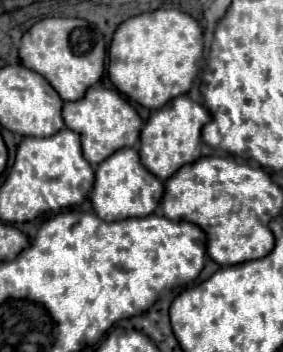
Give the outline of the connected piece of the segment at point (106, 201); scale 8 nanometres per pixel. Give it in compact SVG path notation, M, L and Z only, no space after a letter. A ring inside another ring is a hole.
M120 148L118 152L114 152L114 156L108 156L102 164L98 164L94 178L96 180L90 202L94 206L94 212L106 222L152 214L158 208L164 192L164 184L140 164L136 148Z

